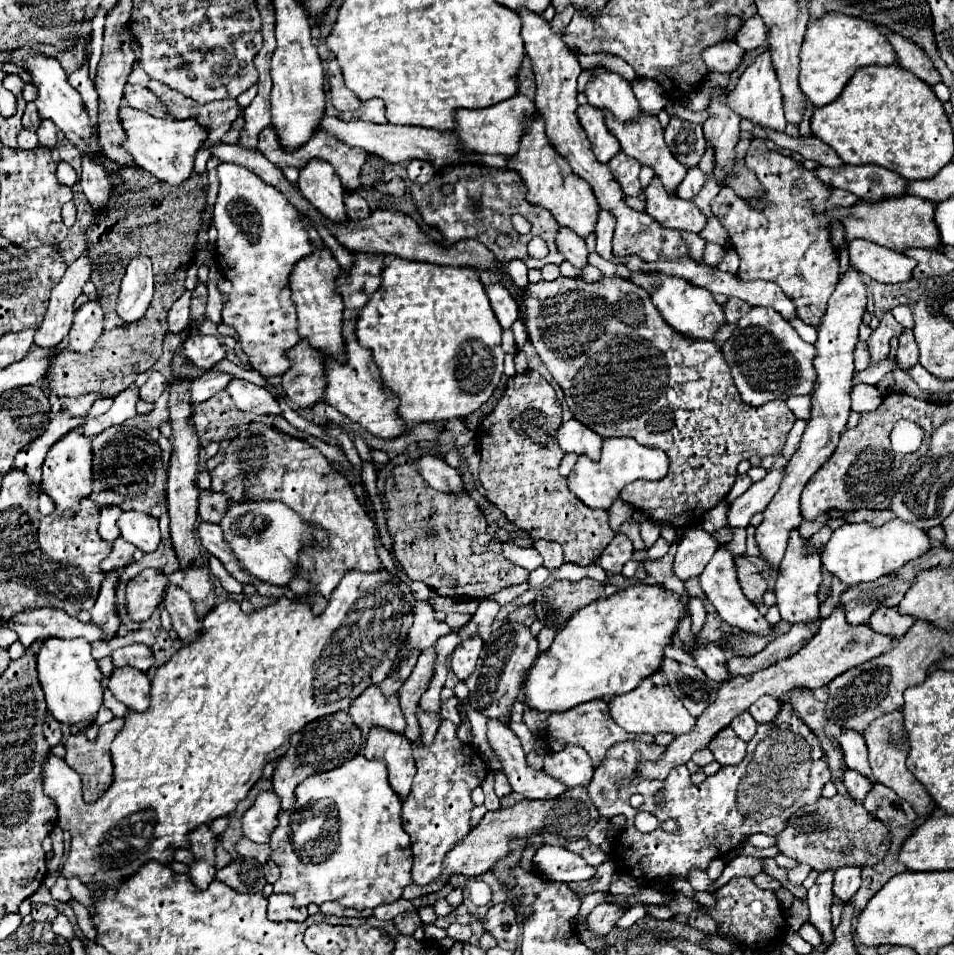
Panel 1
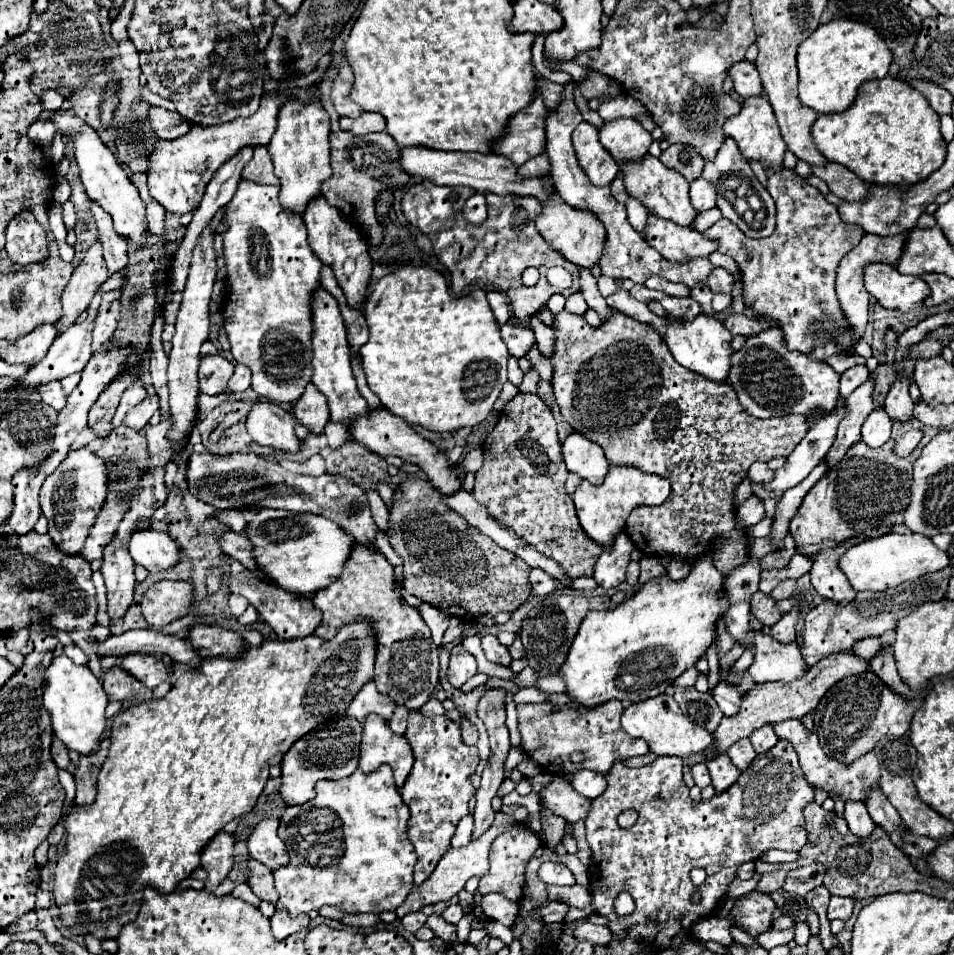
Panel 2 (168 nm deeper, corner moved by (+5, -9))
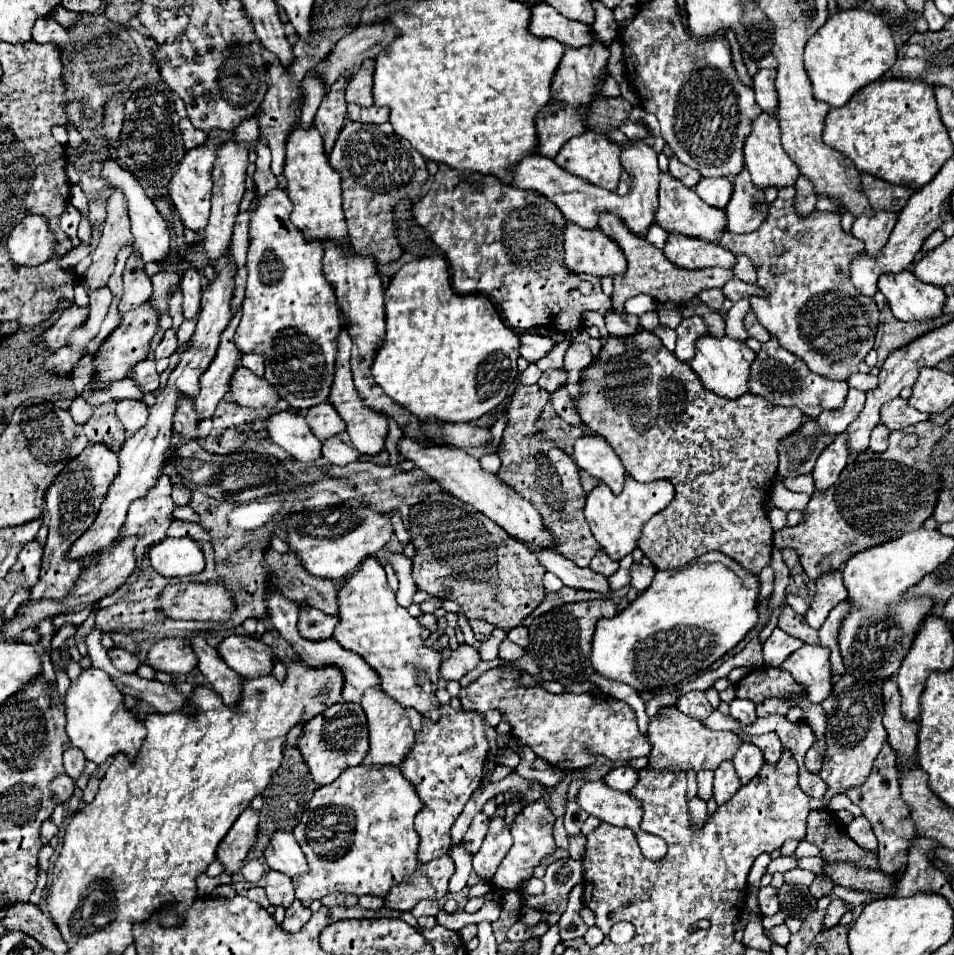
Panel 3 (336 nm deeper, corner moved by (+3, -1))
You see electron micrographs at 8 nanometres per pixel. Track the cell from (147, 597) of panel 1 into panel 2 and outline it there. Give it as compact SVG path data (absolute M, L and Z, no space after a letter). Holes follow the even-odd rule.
M160 580L152 584L140 600L142 616L154 628L162 628L170 624L174 618L184 616L190 604L192 604L192 586L180 580L178 582Z

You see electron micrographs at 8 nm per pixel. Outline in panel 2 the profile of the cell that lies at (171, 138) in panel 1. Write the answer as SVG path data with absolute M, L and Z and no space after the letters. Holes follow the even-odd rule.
M310 72L310 74L302 76L296 84L292 84L288 90L284 90L280 96L276 94L276 90L270 90L268 94L264 94L258 112L248 118L236 118L232 122L226 122L220 126L210 126L210 128L192 126L192 130L188 134L184 134L176 140L158 140L154 150L148 156L150 196L156 202L160 202L168 212L184 214L184 212L194 210L200 204L204 186L210 182L210 178L214 176L214 172L220 168L222 162L226 162L232 154L236 154L236 150L240 150L240 146L248 146L248 144L266 146L270 142L272 130L276 128L276 110L280 106L280 98L284 98L284 94L296 94L300 98L306 98L306 88L318 86L320 80L322 78L318 78L316 72Z

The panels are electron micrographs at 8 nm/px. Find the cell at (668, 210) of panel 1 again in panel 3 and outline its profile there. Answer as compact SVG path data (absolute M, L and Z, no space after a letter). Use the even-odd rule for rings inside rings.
M682 234L668 236L664 254L672 264L686 270L700 270L710 266L732 270L736 264L736 256L730 254L730 250L718 244L702 242L698 238L682 238Z

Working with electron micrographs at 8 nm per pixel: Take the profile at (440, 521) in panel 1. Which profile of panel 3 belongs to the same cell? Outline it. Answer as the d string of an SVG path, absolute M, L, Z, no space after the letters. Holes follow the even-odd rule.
M428 496L426 502L412 506L412 544L416 546L416 558L412 566L412 578L416 586L428 594L438 590L454 590L454 602L458 602L468 620L480 618L504 632L522 626L522 622L542 604L546 590L542 578L546 568L530 552L530 548L510 538L498 524L482 516L470 504L450 496Z

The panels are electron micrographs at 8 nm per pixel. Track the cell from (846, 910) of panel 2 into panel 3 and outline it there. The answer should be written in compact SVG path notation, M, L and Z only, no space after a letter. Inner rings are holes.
M834 900L834 902L828 906L828 910L826 910L826 916L824 916L824 920L822 920L822 926L824 926L824 930L828 930L828 928L836 926L836 924L840 922L840 918L844 916L844 912L846 912L846 906L844 906L844 902L842 902L842 900Z

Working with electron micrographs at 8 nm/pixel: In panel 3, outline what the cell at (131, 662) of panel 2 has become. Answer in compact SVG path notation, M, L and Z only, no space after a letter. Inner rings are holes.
M164 638L154 644L148 654L150 664L156 670L168 674L188 674L198 666L198 658L186 638ZM182 640L182 646L180 646Z

